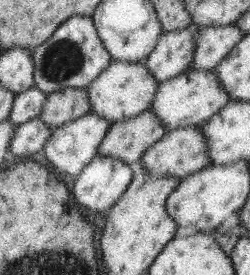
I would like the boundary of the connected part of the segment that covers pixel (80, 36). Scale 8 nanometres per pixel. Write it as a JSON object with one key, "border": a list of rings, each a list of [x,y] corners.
{"border":[[[70,16],[50,39],[32,50],[34,59],[34,83],[44,93],[54,93],[66,88],[84,88],[90,85],[111,64],[112,57],[102,45],[94,28],[93,18]]]}

